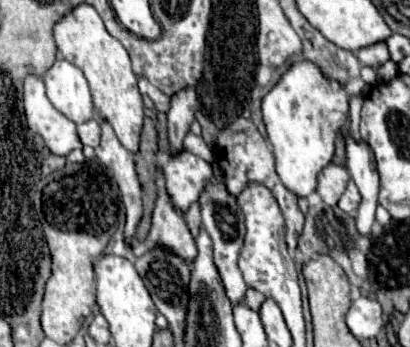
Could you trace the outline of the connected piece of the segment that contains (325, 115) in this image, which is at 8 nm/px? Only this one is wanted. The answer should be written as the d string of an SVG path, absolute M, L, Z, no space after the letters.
M296 61L262 99L262 115L276 159L280 181L298 197L316 189L316 175L332 163L336 135L348 121L348 91L340 81L328 79L314 61Z

